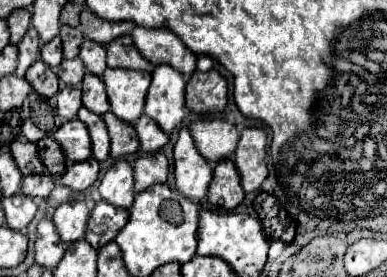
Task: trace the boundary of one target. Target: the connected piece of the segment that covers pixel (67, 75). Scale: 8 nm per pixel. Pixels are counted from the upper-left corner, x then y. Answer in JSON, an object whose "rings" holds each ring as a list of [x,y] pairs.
{"rings":[[[79,58],[73,60],[63,60],[59,66],[53,68],[53,72],[57,74],[57,78],[67,84],[67,86],[79,86],[83,76],[85,76],[85,66]]]}

